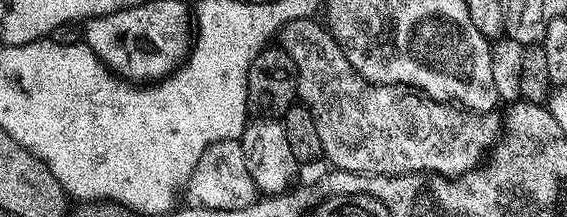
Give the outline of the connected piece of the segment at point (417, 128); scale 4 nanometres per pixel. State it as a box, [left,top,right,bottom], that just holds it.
[278,18,505,177]

